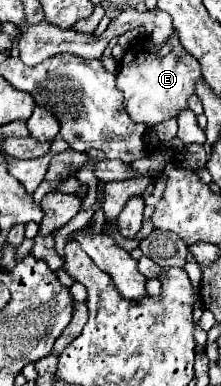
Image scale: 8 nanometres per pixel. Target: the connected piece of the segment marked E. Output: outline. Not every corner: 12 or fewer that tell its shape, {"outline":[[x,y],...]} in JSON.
{"outline":[[170,34],[136,38],[116,74],[126,112],[156,126],[188,108],[198,62]]}

